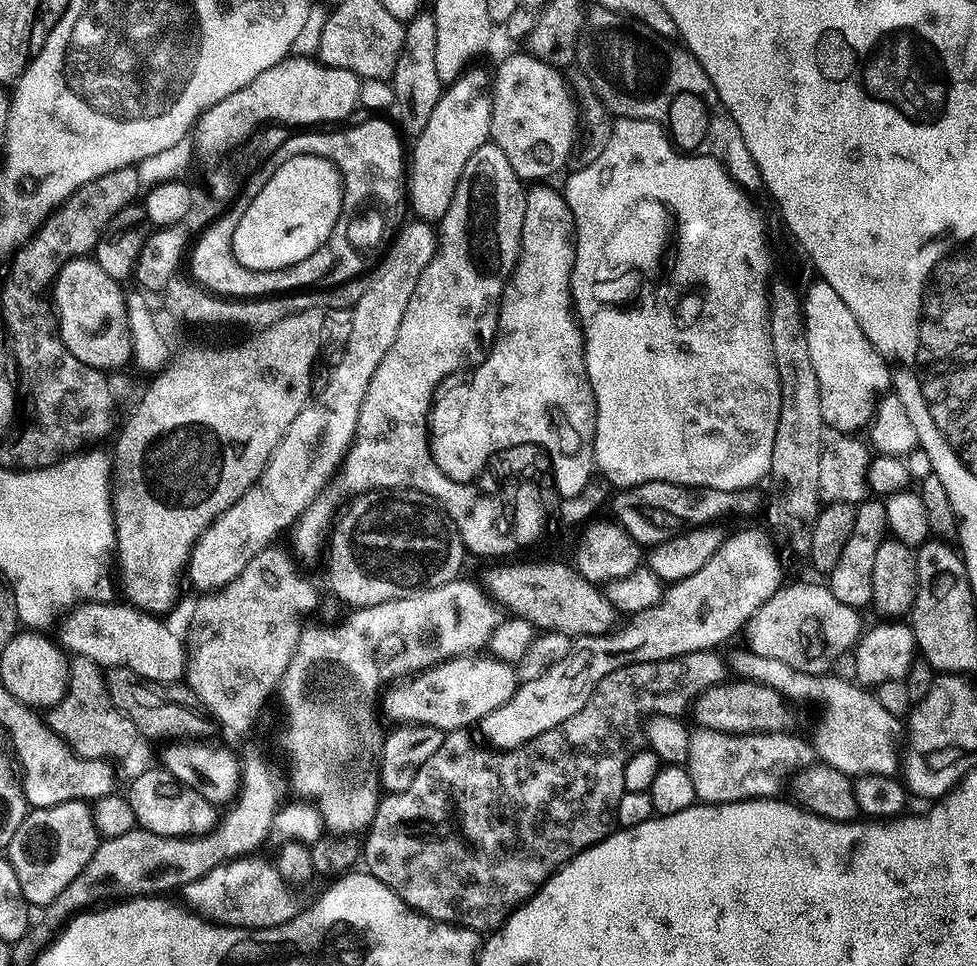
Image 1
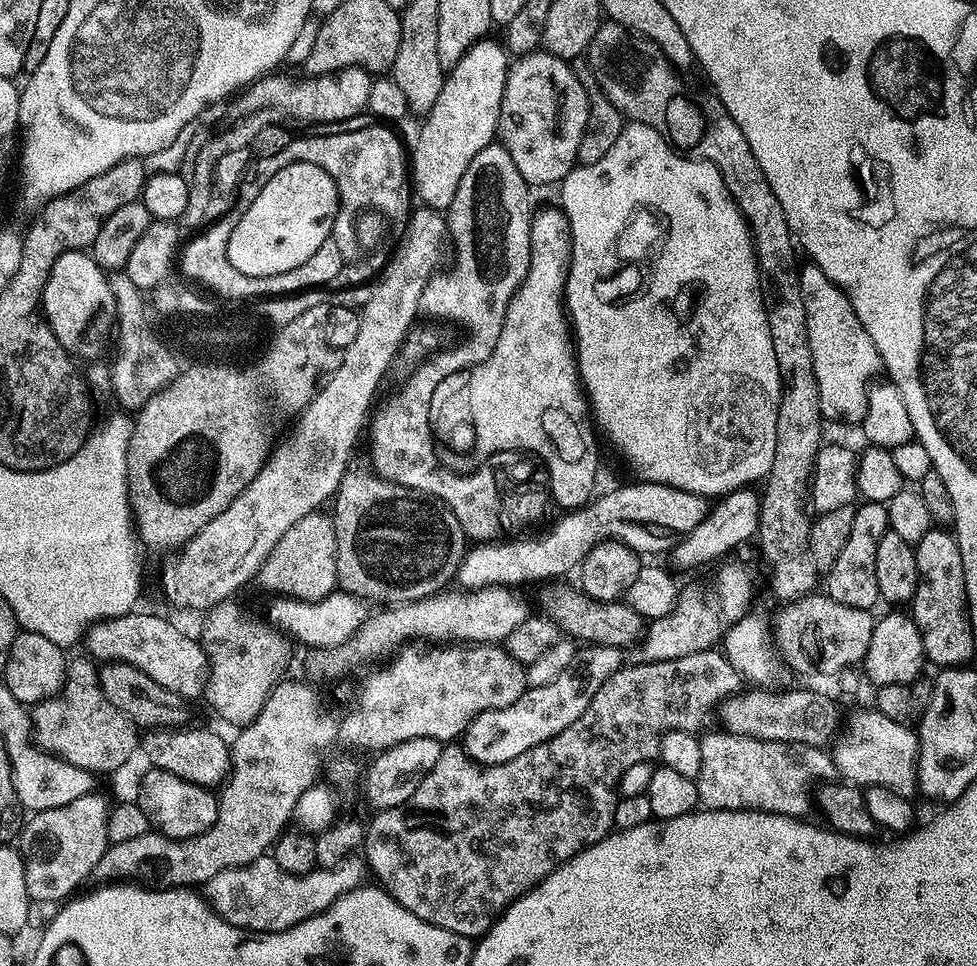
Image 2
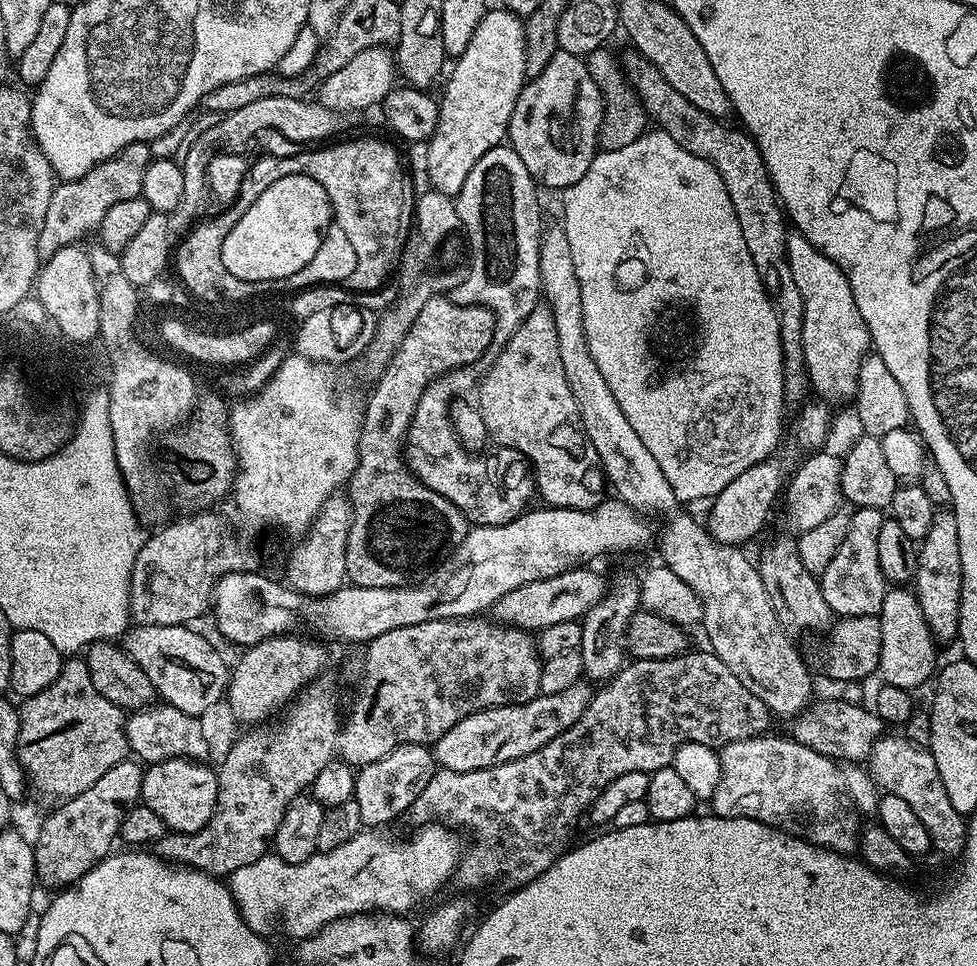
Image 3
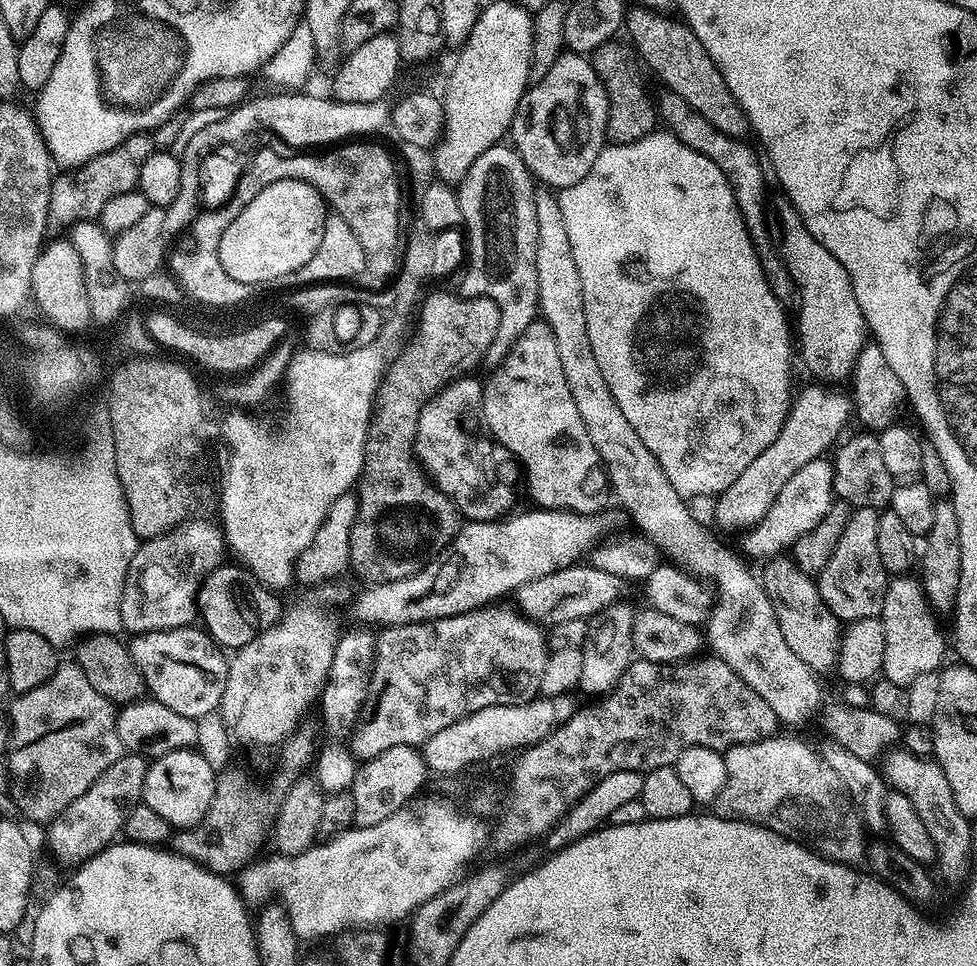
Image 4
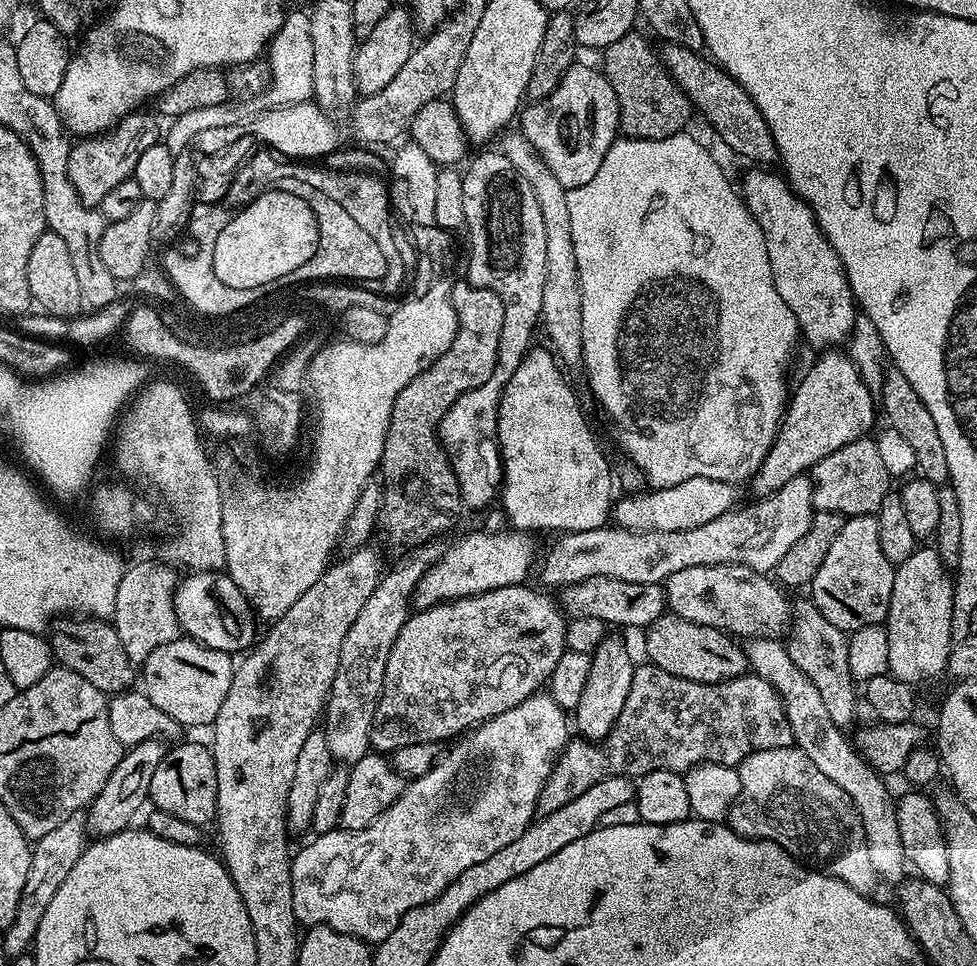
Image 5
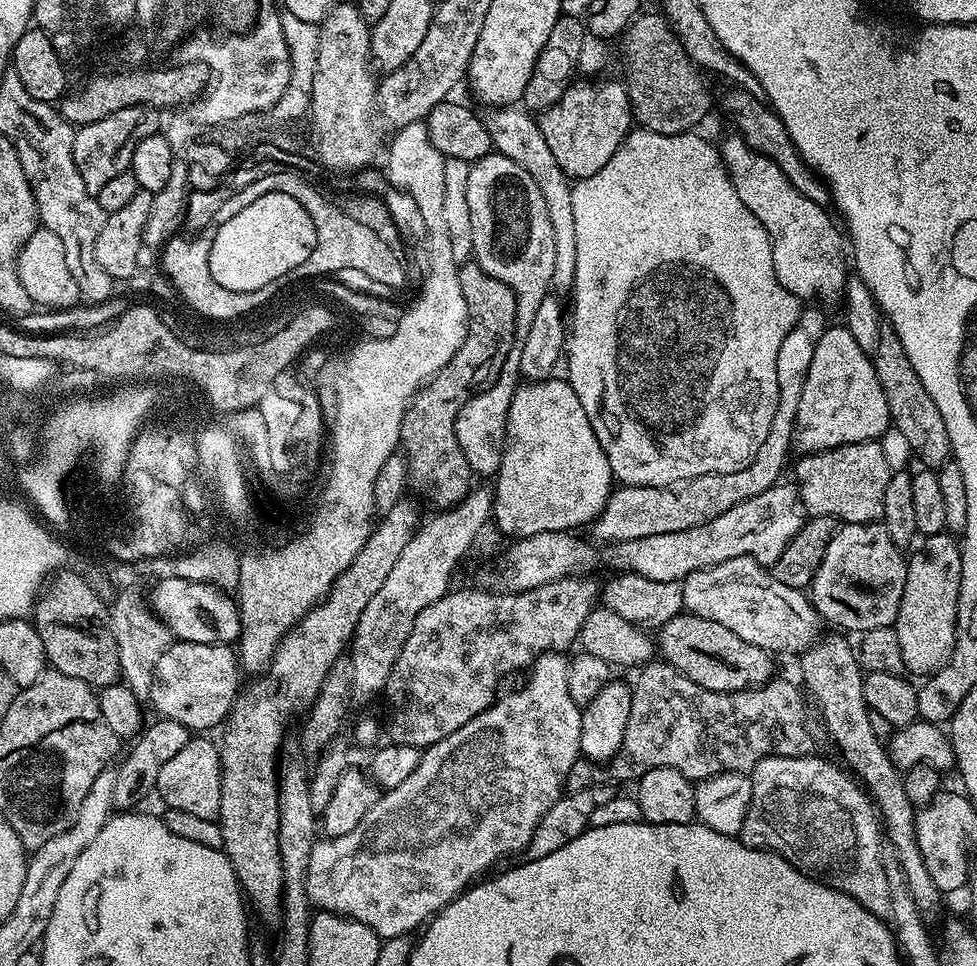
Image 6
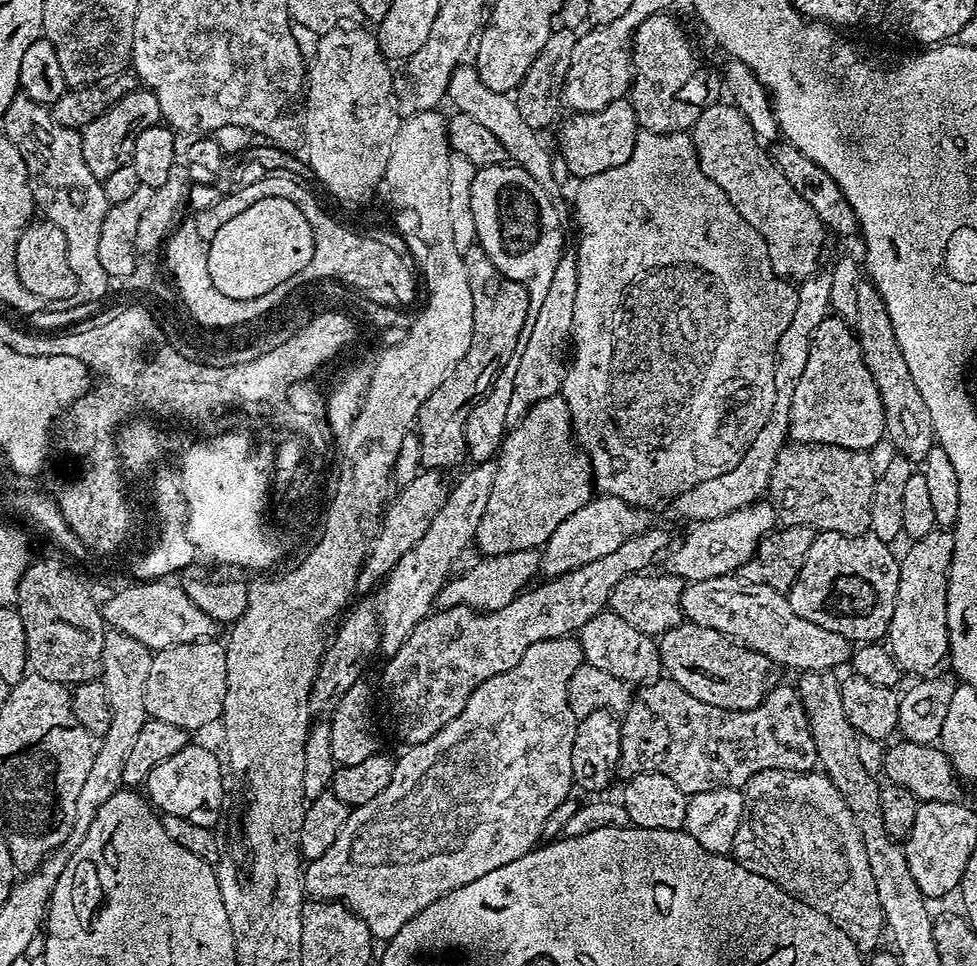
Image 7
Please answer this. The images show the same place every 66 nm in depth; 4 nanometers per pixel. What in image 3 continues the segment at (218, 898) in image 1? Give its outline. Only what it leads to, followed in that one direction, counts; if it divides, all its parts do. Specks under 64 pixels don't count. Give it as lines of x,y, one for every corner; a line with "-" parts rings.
428,822
421,832
413,834
409,840
395,840
392,836
383,836
380,830
362,830
348,842
342,842
329,852
317,851
316,855
306,858
306,862
291,864
275,854
265,854
250,866
234,870
226,883
240,912
240,917
250,926
250,930
261,934
279,918
289,934
297,941
306,940
330,922
343,916
357,916
360,912
369,914
404,914
415,902
416,896
428,896
439,884
453,879
456,865
462,855
462,844
451,827
440,822

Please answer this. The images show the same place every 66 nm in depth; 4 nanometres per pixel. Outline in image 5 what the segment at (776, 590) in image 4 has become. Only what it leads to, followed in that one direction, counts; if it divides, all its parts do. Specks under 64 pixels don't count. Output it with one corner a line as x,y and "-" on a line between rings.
804,598
792,604
790,635
786,640
786,649
794,666
818,690
827,713
841,730
847,729
847,724
855,718
856,700
858,704
858,684
852,679
848,642
849,637
845,632
826,619
826,614
822,614
822,610
818,610
818,606
812,603
811,599

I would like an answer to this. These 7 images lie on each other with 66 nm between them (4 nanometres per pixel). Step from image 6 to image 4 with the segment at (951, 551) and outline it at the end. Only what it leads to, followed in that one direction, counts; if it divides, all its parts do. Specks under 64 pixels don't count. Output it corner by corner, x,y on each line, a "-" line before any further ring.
896,574
889,579
879,615
886,630
886,654
882,657
883,679
905,686
912,686
919,676
928,676
932,671
935,673
945,663
945,629
944,632
940,629
940,624
932,613
934,605
928,599
923,583
914,577
912,574

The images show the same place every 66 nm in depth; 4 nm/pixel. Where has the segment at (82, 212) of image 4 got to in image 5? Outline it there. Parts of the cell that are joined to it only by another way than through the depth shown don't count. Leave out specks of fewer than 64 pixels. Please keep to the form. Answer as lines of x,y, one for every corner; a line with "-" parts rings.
137,110
124,116
107,132
95,136
85,136
77,139
68,150
67,171
70,182
74,182
74,190
78,198
91,208
99,208
100,203
114,186
133,179
136,175
138,158
150,146
161,143
162,126
148,113
148,110

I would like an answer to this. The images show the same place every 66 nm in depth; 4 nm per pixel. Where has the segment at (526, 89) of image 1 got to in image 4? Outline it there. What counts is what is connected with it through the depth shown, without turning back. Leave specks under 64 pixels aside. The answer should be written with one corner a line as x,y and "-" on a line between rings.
570,51
561,54
548,73
524,93
510,129
510,140
520,161
537,181
542,180
552,190
582,182
608,139
608,95
604,84
587,55

